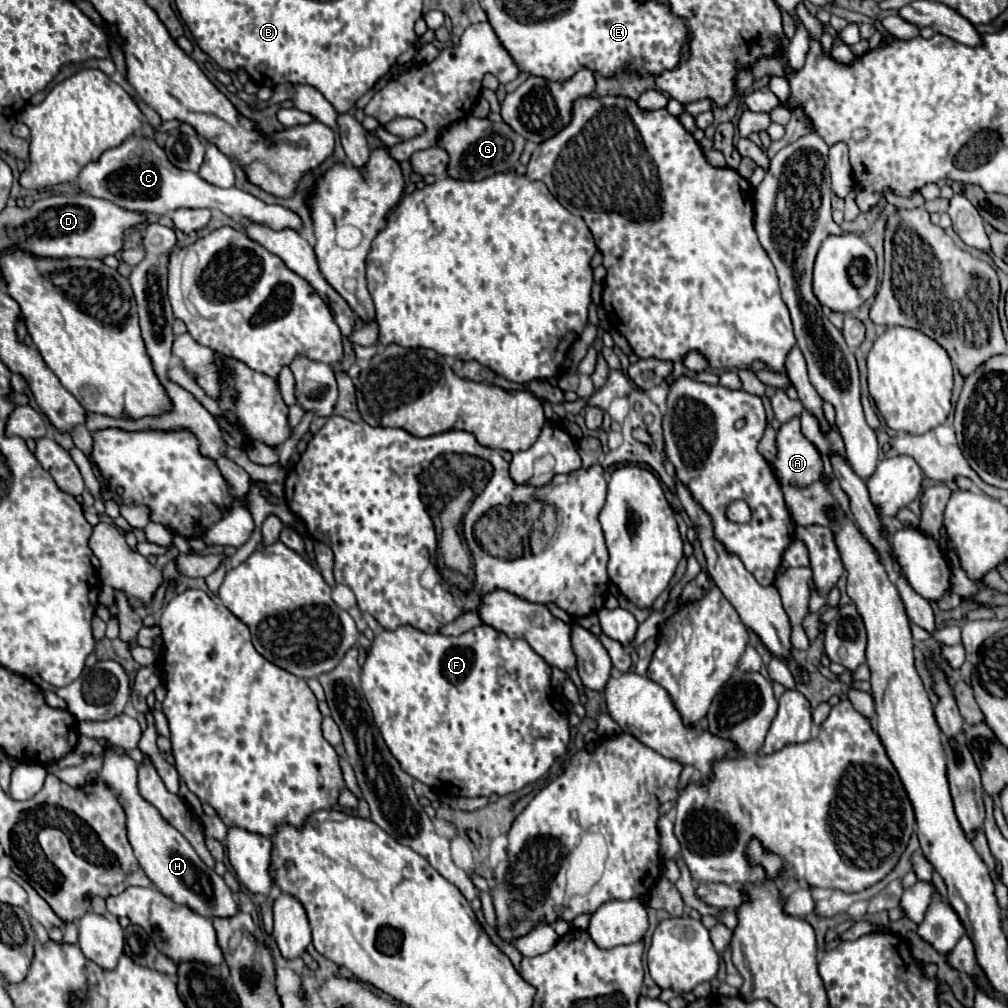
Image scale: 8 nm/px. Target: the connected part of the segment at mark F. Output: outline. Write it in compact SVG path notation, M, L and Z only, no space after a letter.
M401 625L395 631L381 631L379 635L375 635L373 647L367 653L367 661L363 665L363 693L373 711L375 723L389 751L399 761L401 769L405 769L411 777L419 779L421 783L429 785L433 791L439 791L441 795L447 795L447 797L453 797L453 795L455 797L489 797L491 793L507 795L511 791L519 791L525 785L543 777L549 771L549 765L553 765L555 757L567 751L567 743L569 743L567 709L551 687L551 667L529 647L525 639L511 639L489 625L479 625L477 629L471 629L469 633L463 633L459 637L447 637L441 633L423 633L413 629L411 625Z

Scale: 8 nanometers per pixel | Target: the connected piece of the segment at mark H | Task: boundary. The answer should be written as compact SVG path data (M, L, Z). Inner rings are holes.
M105 747L99 779L109 785L109 789L117 797L117 803L125 811L127 837L135 851L135 857L161 893L169 895L177 903L191 907L195 913L205 915L207 919L231 917L237 913L237 901L233 899L233 893L225 885L225 881L199 859L189 841L185 841L185 837L161 817L157 807L149 805L149 801L141 797L137 789L137 763L129 755L119 755L113 749Z

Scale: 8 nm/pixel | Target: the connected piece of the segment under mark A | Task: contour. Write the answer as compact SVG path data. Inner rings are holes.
M799 417L783 423L777 431L777 455L771 461L781 485L807 487L823 475L823 461L817 447L801 433Z

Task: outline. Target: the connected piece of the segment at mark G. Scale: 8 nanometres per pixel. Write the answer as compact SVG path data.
M465 117L443 129L437 145L449 153L447 177L455 181L481 181L497 173L513 171L513 167L519 163L519 157L523 153L525 137L513 133L513 129L505 125L505 121L491 123L489 119Z

